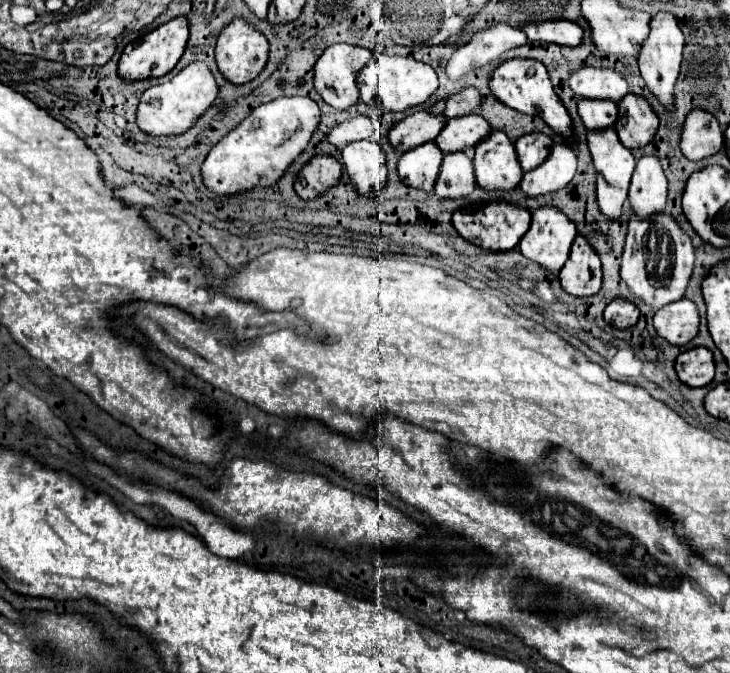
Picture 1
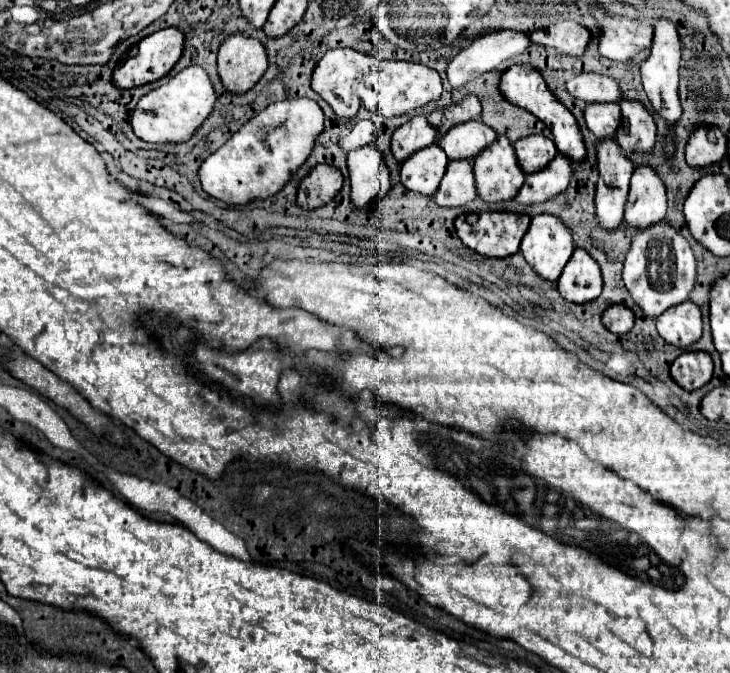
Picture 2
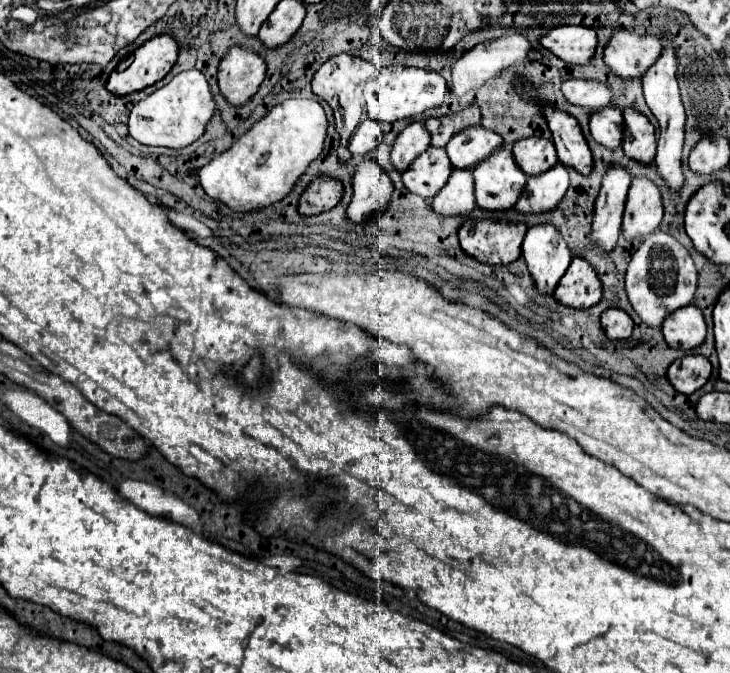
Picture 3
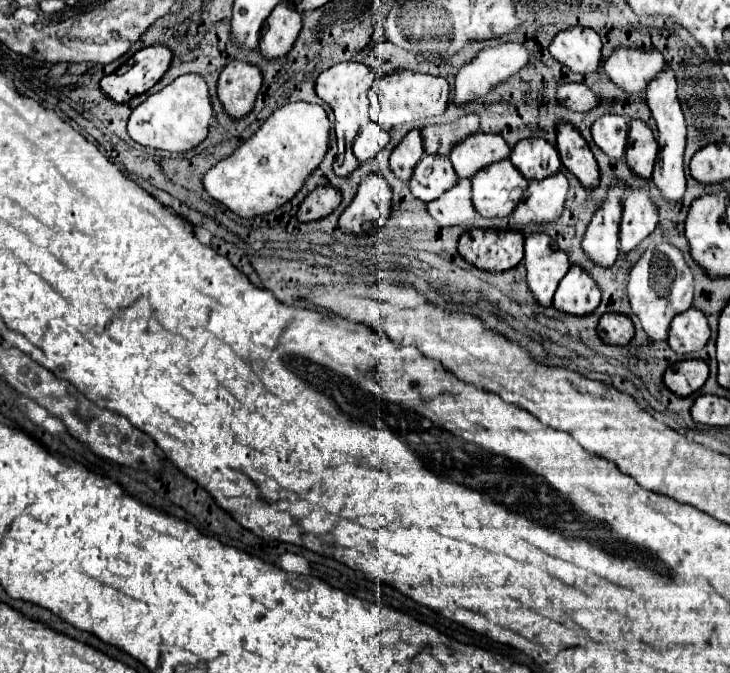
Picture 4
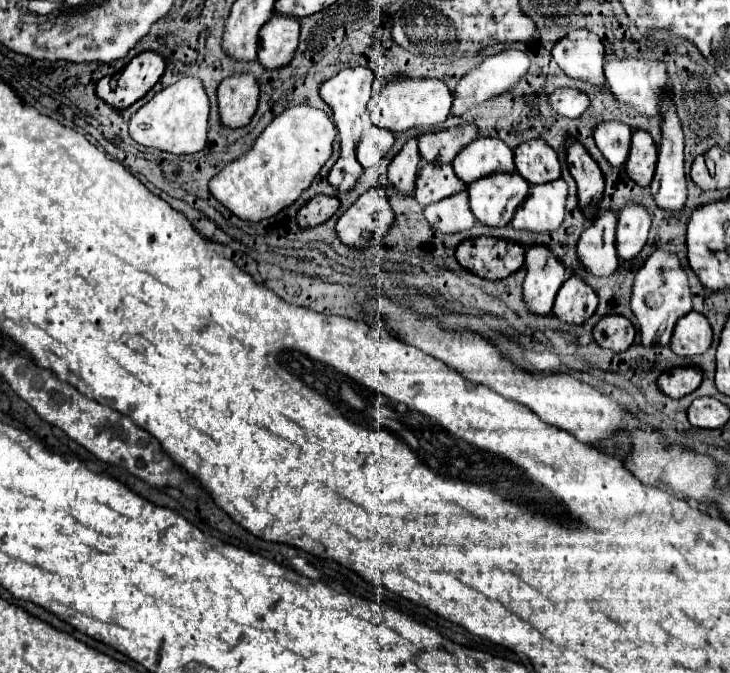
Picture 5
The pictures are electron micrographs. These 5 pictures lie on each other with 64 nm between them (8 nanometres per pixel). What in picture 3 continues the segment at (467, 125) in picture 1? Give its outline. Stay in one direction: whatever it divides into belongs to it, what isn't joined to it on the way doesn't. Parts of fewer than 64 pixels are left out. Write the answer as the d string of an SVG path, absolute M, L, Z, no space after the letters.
M470 126L452 134L450 142L446 144L446 152L456 168L472 170L482 158L492 154L492 150L498 150L502 144L504 140L500 134L484 126Z

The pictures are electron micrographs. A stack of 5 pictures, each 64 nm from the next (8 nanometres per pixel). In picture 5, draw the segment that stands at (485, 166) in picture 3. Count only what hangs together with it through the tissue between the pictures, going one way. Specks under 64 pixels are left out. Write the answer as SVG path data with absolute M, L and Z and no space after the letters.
M518 172L488 174L468 184L470 210L482 224L504 226L526 198L528 188L530 184Z

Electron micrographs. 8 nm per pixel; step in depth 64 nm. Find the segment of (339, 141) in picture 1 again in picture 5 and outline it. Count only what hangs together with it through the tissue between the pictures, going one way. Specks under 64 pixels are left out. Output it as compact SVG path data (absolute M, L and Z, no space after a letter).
M368 126L364 132L362 132L362 138L356 146L356 156L358 156L358 162L364 166L364 168L372 168L376 166L384 154L388 152L388 148L394 144L394 134L384 130L384 128L378 128L378 126Z

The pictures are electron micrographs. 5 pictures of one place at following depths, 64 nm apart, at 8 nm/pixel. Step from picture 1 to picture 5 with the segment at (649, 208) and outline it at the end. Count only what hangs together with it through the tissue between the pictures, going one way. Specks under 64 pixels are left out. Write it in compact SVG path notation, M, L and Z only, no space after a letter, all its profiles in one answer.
M628 202L618 214L616 250L622 260L632 260L648 240L652 216L640 202Z

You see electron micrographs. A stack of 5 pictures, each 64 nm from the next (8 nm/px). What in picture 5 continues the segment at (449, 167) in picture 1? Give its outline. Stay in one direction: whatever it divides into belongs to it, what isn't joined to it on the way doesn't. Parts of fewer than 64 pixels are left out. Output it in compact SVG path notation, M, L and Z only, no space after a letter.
M458 192L454 196L448 196L436 204L430 204L424 208L426 220L444 234L456 234L464 232L474 226L476 218L470 212L468 204L468 192Z

